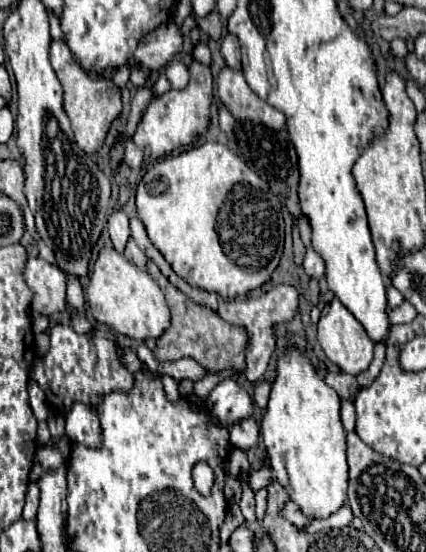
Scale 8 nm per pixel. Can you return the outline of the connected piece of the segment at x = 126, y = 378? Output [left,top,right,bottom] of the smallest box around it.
[32,325,134,415]

